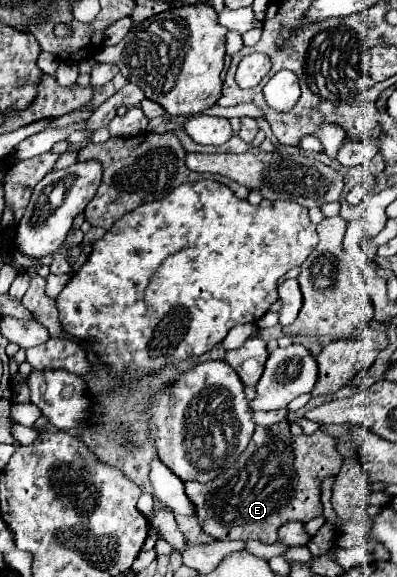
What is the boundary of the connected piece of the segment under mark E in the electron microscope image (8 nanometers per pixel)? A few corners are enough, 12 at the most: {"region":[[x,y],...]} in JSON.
{"region":[[256,427],[224,475],[188,481],[204,533],[276,543],[322,515],[330,435]]}

